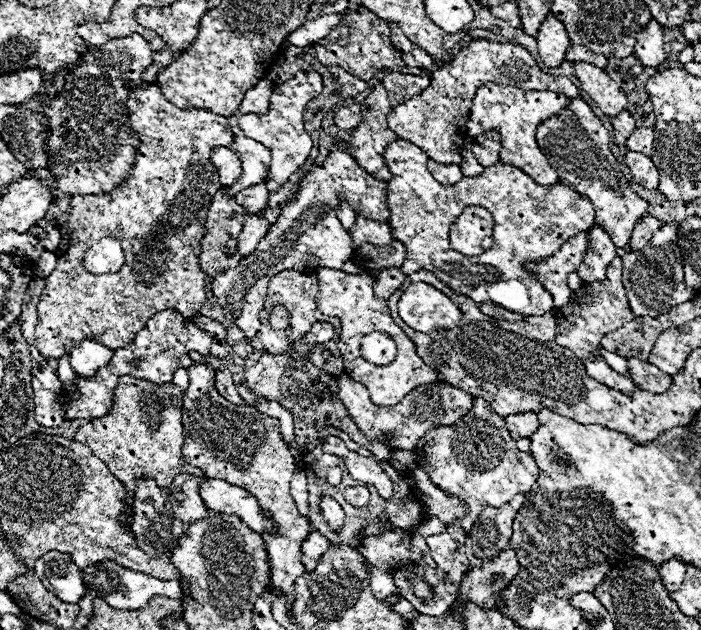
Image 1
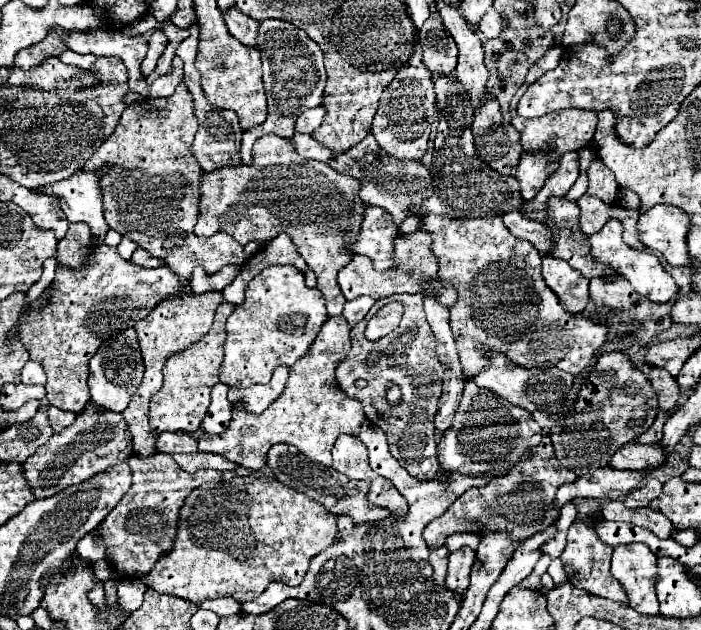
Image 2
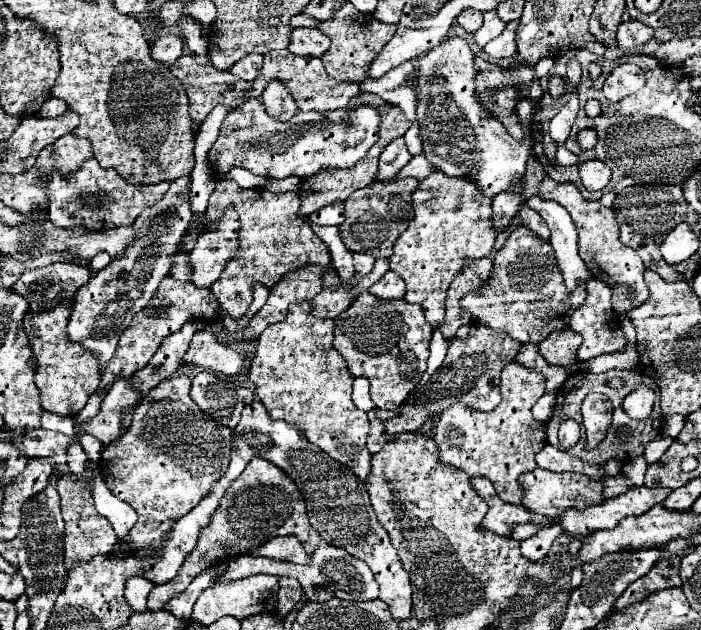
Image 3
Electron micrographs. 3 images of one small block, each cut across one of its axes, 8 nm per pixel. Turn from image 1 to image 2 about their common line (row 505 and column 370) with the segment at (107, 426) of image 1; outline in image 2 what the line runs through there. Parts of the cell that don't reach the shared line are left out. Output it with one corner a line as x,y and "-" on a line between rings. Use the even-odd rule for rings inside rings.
416,44
414,54
410,60
400,68
396,78
386,86
380,98
380,106
376,110
370,134
376,138
376,142
390,154
392,158
398,160
418,160
426,152
428,136
432,122
436,120
436,94
434,94
434,82
432,74
424,68
422,64
422,50

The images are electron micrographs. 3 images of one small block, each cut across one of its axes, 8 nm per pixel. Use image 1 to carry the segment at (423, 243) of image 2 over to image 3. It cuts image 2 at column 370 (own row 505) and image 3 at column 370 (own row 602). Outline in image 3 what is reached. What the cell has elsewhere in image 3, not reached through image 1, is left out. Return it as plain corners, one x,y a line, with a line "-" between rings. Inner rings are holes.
386,272
376,284
370,286
370,292
378,298
388,298
388,300
398,300
404,298
406,294
406,284
402,282
402,278
398,278
398,274
394,272

